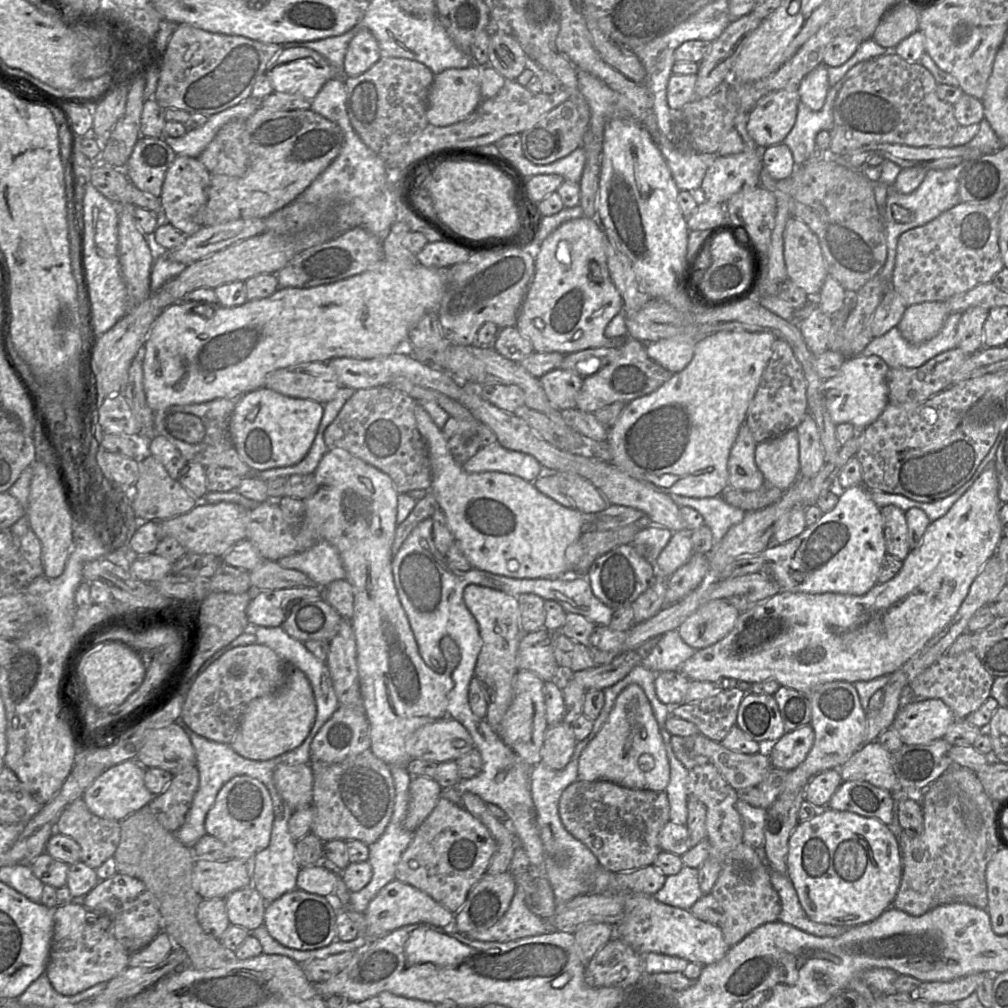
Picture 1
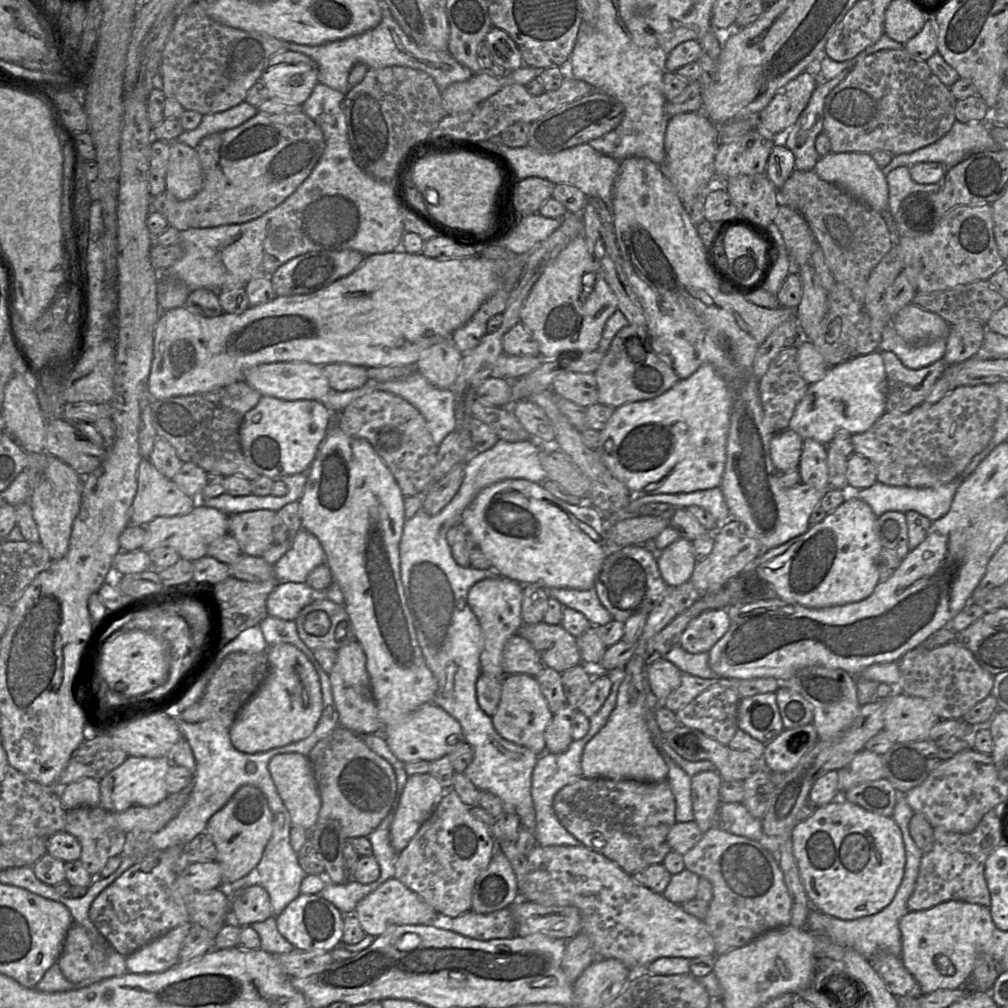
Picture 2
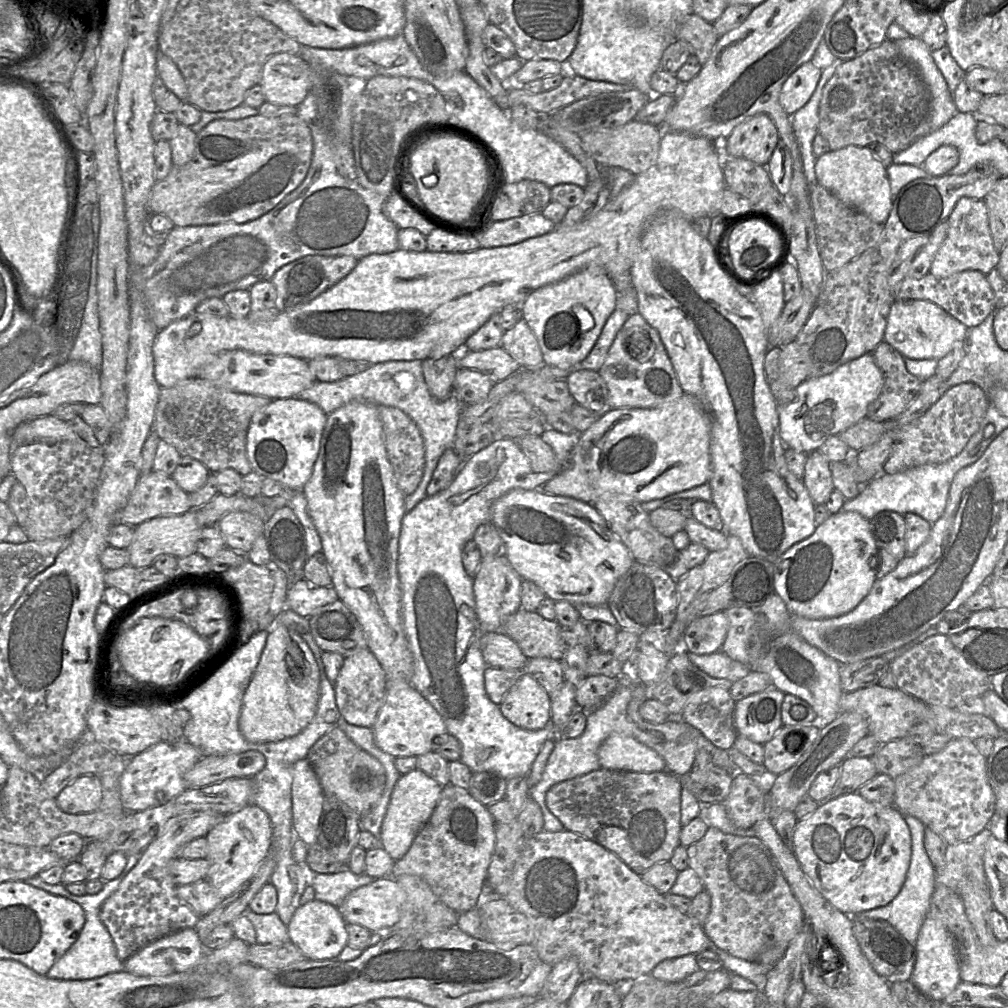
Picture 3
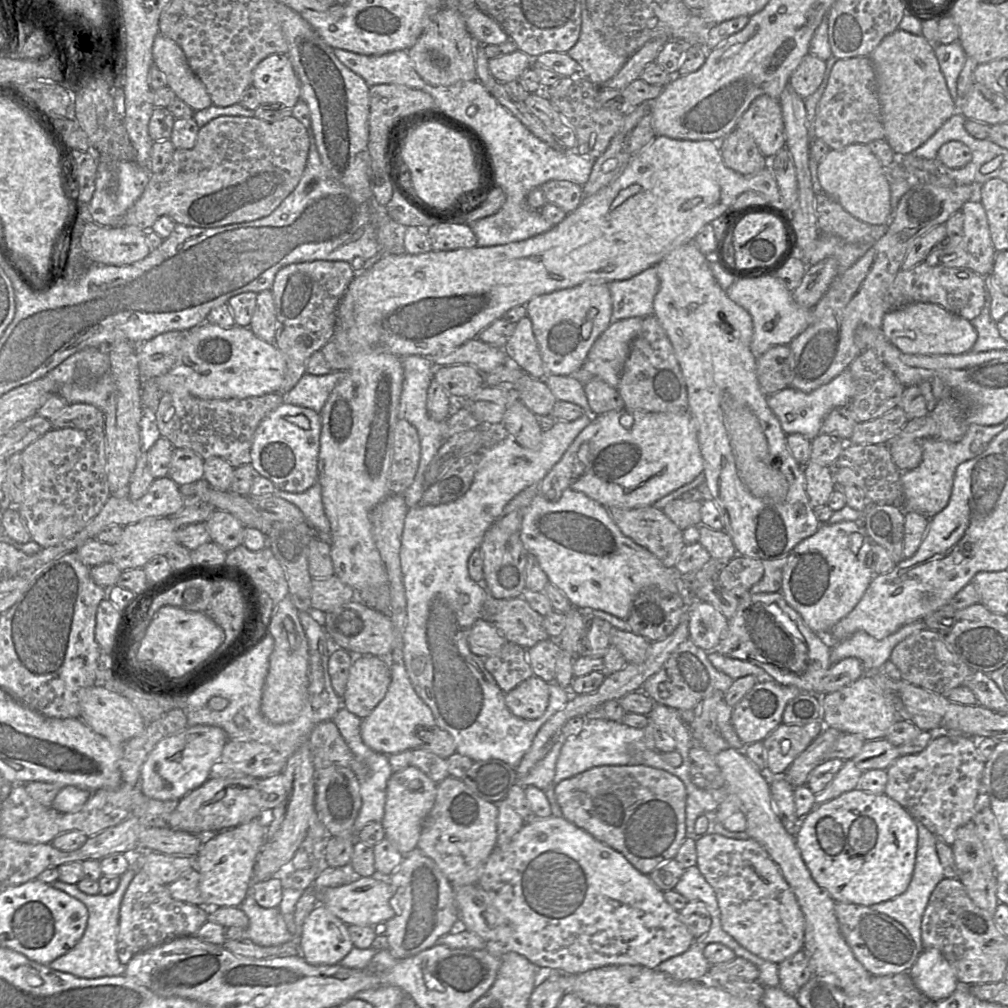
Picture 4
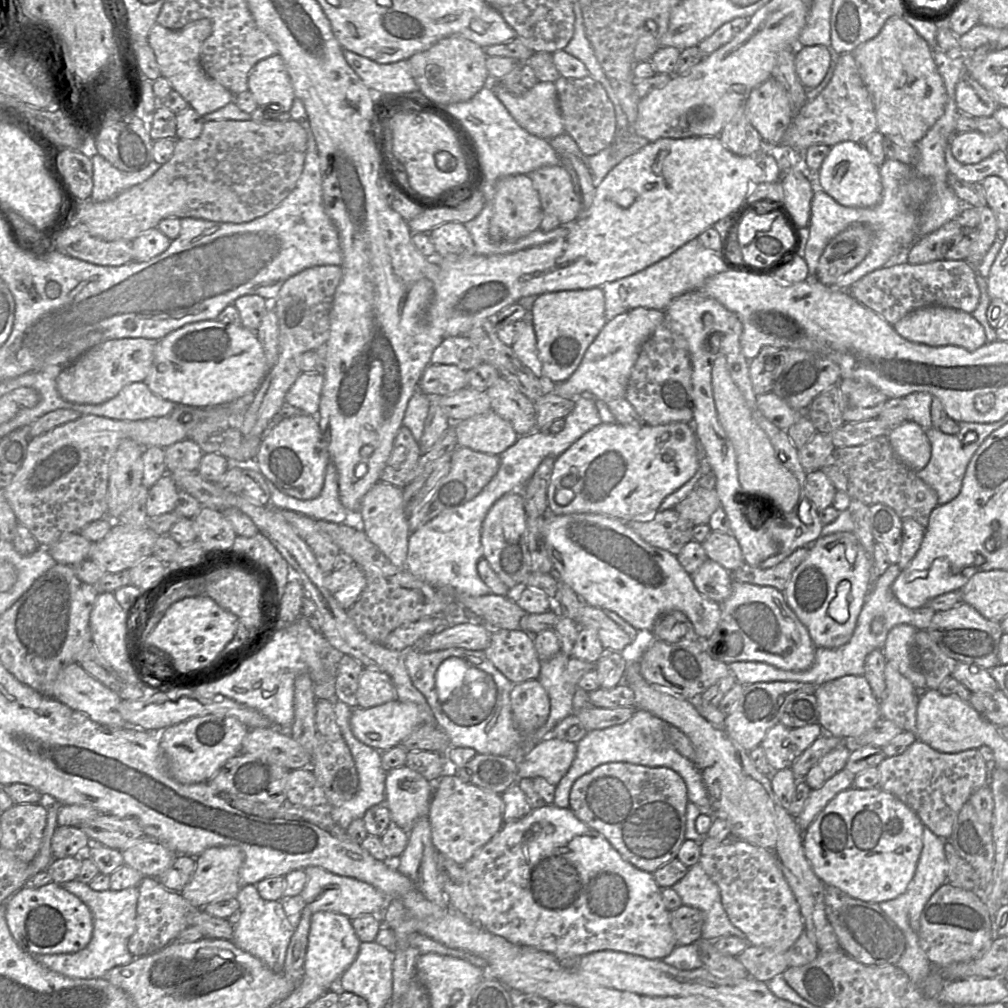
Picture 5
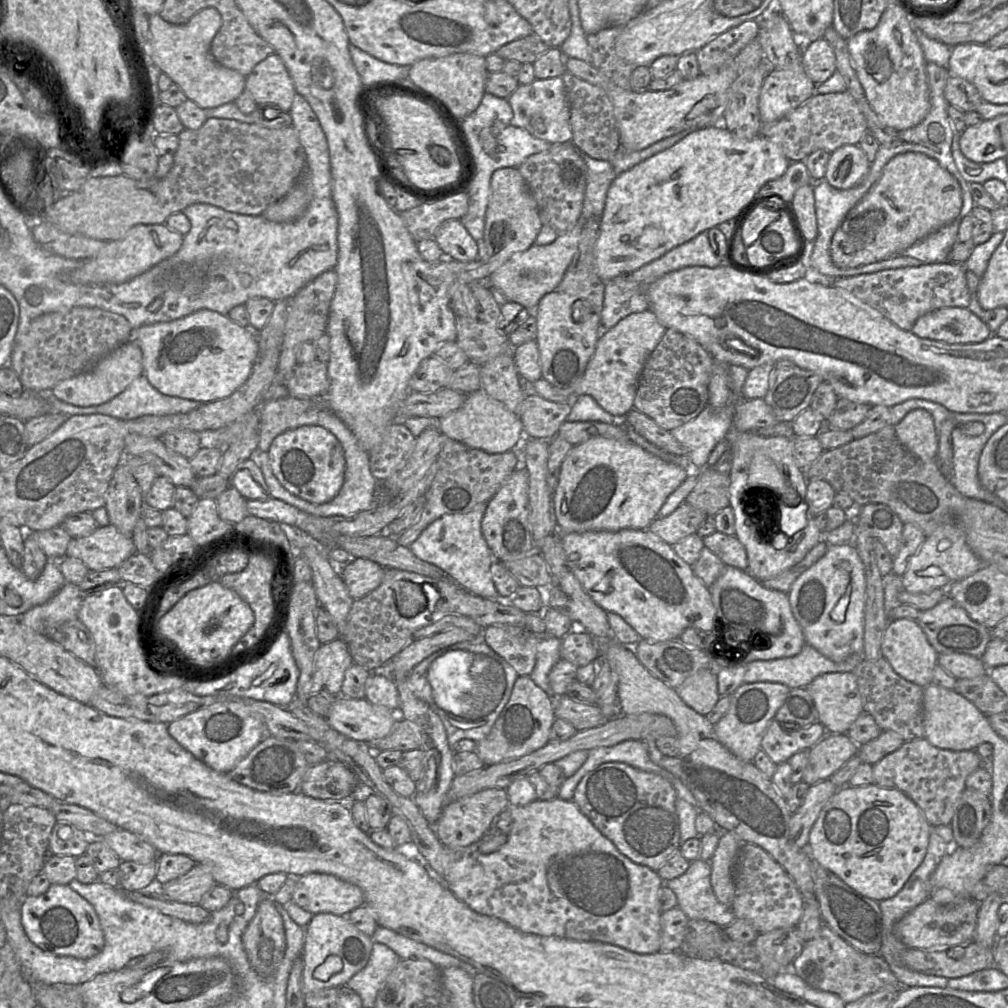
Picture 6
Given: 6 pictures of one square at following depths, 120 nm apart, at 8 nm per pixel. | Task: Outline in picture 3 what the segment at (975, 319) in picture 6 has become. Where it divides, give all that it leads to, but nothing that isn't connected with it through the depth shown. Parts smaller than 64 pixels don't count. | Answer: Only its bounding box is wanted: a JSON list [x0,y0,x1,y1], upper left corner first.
[884,300,969,360]

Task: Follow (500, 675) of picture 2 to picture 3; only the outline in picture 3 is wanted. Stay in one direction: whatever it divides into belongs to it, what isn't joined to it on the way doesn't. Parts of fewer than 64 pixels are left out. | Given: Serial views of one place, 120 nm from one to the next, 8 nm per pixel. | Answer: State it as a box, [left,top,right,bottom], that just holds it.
[473,553,522,633]

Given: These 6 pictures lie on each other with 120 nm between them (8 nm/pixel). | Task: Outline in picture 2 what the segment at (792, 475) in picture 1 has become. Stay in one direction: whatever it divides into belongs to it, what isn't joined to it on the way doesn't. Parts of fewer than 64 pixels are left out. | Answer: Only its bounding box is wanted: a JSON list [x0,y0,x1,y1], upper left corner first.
[770,429,803,471]

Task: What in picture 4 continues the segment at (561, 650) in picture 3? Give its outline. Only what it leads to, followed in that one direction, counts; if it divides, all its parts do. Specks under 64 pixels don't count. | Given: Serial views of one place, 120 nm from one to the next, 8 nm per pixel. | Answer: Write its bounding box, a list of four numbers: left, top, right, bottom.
[481,596,550,649]

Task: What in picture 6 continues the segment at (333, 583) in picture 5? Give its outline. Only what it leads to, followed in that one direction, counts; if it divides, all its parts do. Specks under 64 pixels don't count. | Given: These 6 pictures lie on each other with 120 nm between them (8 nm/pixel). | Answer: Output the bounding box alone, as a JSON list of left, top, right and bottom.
[340,558,386,600]

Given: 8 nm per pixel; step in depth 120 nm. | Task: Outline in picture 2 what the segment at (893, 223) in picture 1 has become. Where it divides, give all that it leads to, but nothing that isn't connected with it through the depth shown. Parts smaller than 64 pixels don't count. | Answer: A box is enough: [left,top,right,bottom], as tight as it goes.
[886,166,941,218]

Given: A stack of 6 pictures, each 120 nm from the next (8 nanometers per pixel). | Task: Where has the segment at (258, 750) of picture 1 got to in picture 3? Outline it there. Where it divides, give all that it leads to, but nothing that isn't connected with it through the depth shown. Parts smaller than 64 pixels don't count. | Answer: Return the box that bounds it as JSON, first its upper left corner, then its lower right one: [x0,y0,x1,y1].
[238,624,320,743]

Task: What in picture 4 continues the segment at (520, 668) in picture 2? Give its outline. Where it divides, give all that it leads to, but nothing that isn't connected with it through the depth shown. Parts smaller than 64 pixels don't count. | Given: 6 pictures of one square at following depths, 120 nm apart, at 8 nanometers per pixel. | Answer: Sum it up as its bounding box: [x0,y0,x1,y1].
[468,619,506,658]

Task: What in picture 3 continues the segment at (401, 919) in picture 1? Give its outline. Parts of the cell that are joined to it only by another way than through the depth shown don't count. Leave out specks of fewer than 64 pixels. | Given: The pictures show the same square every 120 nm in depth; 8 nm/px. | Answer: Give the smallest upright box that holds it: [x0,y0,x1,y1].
[338,877,405,932]

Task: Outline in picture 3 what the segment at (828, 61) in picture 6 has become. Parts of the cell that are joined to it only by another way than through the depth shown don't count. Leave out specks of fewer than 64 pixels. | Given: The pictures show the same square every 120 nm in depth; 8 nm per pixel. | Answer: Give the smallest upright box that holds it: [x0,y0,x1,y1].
[779,61,821,116]

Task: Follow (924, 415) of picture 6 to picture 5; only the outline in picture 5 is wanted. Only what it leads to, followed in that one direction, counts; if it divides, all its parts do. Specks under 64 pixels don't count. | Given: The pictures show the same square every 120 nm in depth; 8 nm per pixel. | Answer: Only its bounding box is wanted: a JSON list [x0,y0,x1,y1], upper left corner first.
[888,420,931,472]

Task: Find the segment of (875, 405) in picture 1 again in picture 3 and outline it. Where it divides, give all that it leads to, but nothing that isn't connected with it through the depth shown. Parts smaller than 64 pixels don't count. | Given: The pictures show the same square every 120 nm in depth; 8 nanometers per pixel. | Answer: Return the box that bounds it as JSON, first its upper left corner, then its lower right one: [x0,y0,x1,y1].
[778,353,884,454]

